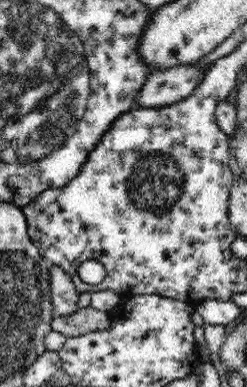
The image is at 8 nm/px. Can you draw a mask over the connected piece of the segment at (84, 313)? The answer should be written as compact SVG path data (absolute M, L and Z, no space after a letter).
M90 304L80 307L71 316L53 314L51 330L60 332L66 337L79 336L81 333L91 332L97 328L107 328L111 324L110 313L93 308Z

